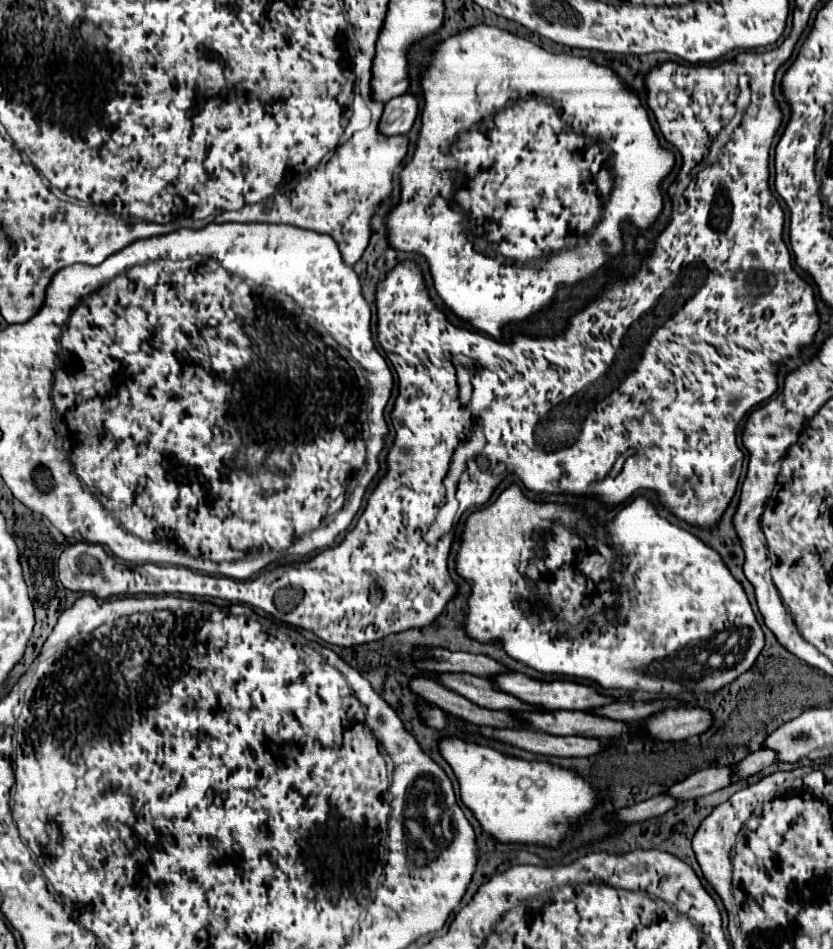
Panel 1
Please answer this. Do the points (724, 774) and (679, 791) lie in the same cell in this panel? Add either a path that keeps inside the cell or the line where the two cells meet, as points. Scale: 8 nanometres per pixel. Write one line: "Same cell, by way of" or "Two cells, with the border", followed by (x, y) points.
Same cell, by way of (710, 779)

